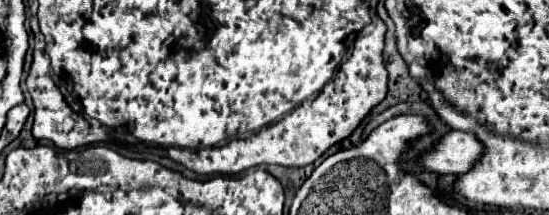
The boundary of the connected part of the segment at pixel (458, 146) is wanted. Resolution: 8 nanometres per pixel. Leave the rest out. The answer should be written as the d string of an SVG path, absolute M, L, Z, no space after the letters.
M450 131L440 139L432 153L418 159L418 165L442 175L462 175L476 165L482 153L484 145L476 139L476 135L466 131Z

